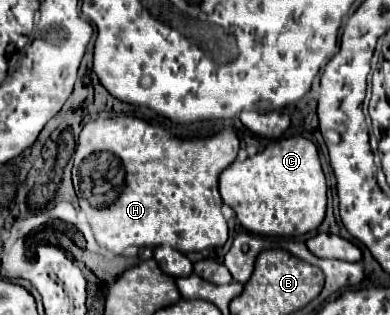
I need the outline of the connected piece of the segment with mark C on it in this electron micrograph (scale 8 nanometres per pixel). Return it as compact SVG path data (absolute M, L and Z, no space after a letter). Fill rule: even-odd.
M293 136L293 138L281 138L269 142L253 158L245 155L245 151L246 143L241 142L235 162L227 166L227 170L223 170L219 176L221 198L225 204L229 204L235 210L241 226L259 236L287 236L287 238L297 238L319 228L325 218L327 186L315 144L303 136Z

